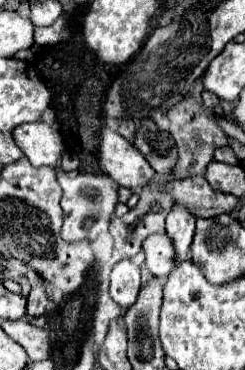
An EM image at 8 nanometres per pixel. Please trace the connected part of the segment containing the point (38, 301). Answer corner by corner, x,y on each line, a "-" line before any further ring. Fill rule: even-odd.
33,284
31,292
27,296
27,316
43,316
45,314
45,306
47,306
47,292
45,286

